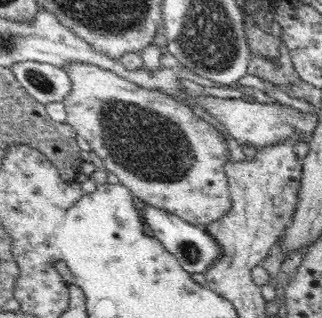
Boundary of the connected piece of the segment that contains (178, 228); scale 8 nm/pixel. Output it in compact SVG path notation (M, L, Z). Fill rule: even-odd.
M144 206L142 216L144 216L143 221L148 231L176 257L176 260L182 264L182 268L191 275L203 274L205 276L205 272L221 254L220 245L204 228L194 226L175 214L156 207Z

